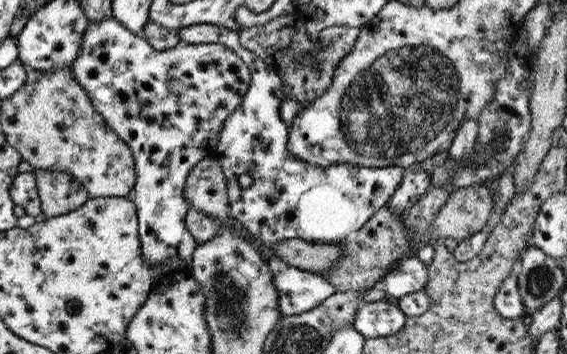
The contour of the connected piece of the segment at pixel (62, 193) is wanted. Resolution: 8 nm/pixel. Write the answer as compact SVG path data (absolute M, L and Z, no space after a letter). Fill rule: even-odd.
M30 170L36 179L43 215L65 215L81 207L89 198L89 192L81 182L75 181L65 171Z

